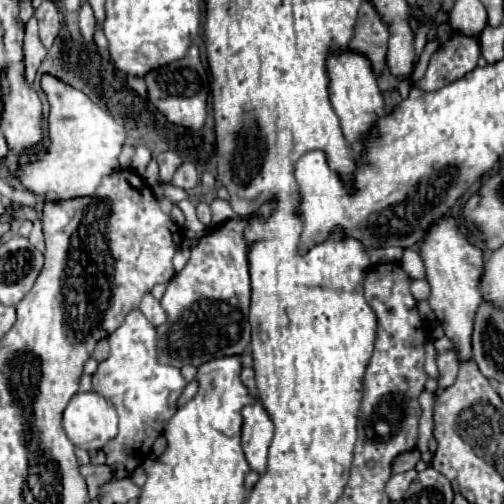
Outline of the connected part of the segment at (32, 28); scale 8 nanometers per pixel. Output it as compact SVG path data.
M32 17L26 23L26 37L24 37L24 63L26 63L26 81L32 83L36 79L36 73L40 69L40 63L44 61L46 47L40 43L38 37L38 21Z

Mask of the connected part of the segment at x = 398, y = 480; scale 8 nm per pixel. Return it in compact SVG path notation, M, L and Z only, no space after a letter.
M412 469L412 471L406 471L406 473L398 473L398 475L392 475L390 479L388 479L388 483L386 483L386 495L388 495L388 499L392 501L392 503L398 503L400 499L402 499L402 495L406 493L406 489L410 487L410 483L414 481L414 477L416 477L416 471Z

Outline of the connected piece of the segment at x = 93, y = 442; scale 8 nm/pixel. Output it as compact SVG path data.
M96 391L76 393L64 409L64 431L74 445L98 451L118 435L116 409Z

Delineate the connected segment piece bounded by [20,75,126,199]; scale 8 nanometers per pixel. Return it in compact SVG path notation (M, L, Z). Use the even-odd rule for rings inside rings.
M44 75L42 89L50 101L50 147L44 155L40 155L40 159L20 169L22 183L30 191L40 193L48 199L72 199L92 195L104 175L110 175L120 169L118 155L126 141L126 129L114 121L110 111L101 109L100 105L92 103L84 93L72 89L70 85L64 85L56 77Z

